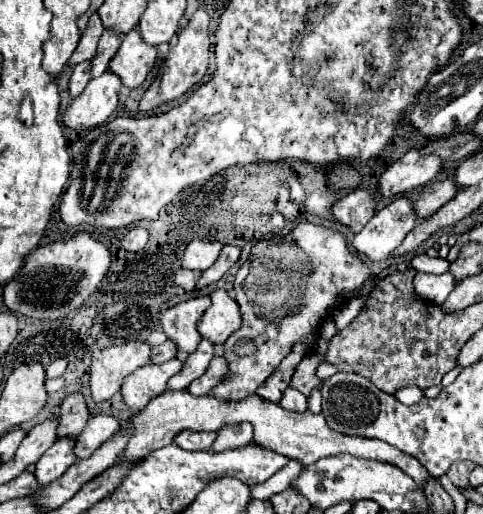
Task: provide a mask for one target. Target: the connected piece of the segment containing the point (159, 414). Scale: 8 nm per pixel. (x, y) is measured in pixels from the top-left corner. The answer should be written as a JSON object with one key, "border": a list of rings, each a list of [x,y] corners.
{"border":[[[164,391],[164,395],[158,395],[156,399],[152,399],[152,403],[148,403],[148,407],[142,409],[130,421],[130,423],[140,423],[140,431],[136,431],[136,439],[128,443],[128,451],[124,451],[124,459],[140,459],[160,447],[166,447],[174,443],[180,431],[218,431],[224,425],[240,425],[244,421],[252,423],[254,441],[258,445],[284,453],[290,459],[300,459],[306,465],[316,463],[320,457],[348,453],[358,459],[374,459],[374,461],[386,461],[390,465],[396,465],[406,475],[416,479],[418,485],[424,485],[424,481],[428,479],[428,471],[420,465],[418,459],[402,453],[400,449],[384,441],[336,433],[334,429],[328,427],[324,415],[314,415],[310,411],[304,411],[304,413],[284,411],[278,403],[270,403],[258,395],[250,395],[242,401],[226,401],[226,399],[216,399],[214,395],[194,397],[188,391]]]}

